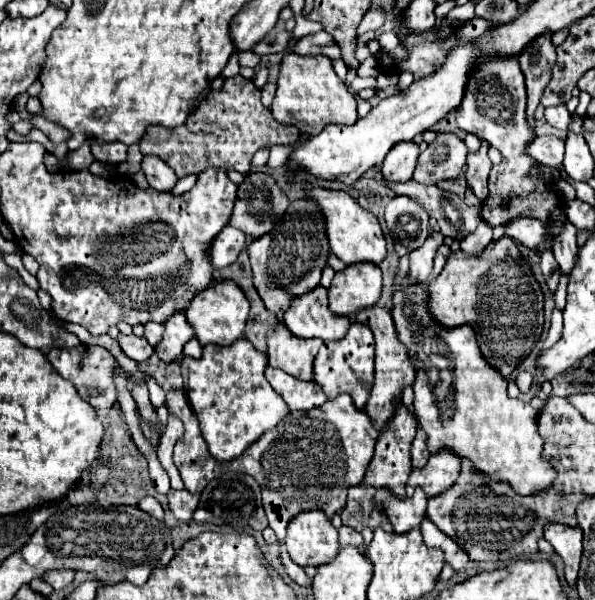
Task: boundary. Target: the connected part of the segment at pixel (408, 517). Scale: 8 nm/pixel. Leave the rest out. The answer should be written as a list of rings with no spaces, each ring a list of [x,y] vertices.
[[[377,490],[375,498],[385,504],[389,522],[393,524],[393,530],[397,534],[403,534],[407,530],[415,530],[421,526],[425,518],[425,508],[427,508],[427,496],[425,494],[415,494],[413,498],[395,498],[389,490]]]

